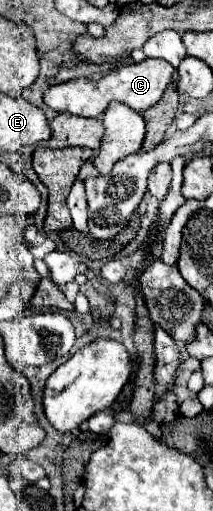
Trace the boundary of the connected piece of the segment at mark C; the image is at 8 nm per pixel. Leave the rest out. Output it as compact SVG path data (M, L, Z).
M144 59L142 63L118 67L116 71L104 75L102 79L72 79L68 83L54 85L44 93L44 103L58 113L66 111L78 117L100 117L110 101L126 103L134 111L146 111L162 99L164 89L168 87L170 81L174 81L174 75L176 71L168 61Z

